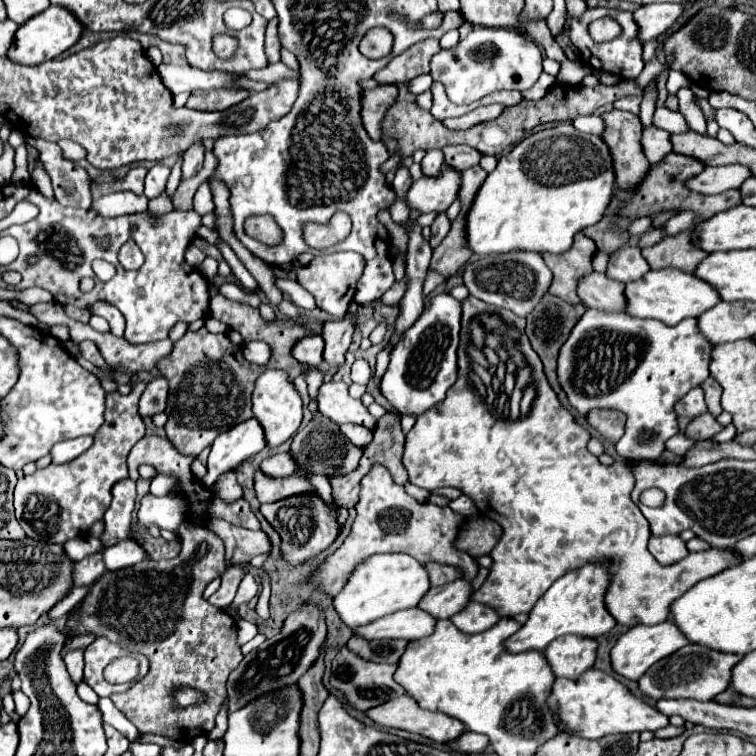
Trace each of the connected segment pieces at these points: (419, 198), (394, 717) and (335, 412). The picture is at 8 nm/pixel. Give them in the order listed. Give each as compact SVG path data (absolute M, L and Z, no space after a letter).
M443 165L441 177L421 177L407 191L409 209L423 213L445 211L459 191L459 173Z
M409 695L395 697L385 705L367 709L365 715L383 729L403 729L437 743L451 741L453 737L457 737L457 733L465 731L465 725L461 725L461 721L457 721L455 717L443 713L429 713L421 709Z
M329 381L319 387L319 413L329 417L333 423L357 423L365 425L367 429L373 429L377 419L373 419L367 411L367 407L353 399L347 391L347 385L343 381Z

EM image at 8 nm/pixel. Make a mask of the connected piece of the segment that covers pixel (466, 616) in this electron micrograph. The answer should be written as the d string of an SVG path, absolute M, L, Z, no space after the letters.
M467 603L459 613L451 617L451 623L461 631L461 633L479 633L489 629L493 623L497 623L499 615L481 603Z

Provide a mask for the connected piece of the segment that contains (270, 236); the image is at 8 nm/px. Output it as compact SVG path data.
M255 217L255 221L247 221L247 233L265 243L281 241L281 229L277 229L271 217Z

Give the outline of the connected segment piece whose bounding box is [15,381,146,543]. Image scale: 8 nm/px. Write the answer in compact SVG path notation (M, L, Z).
M139 381L137 385L133 385L129 395L121 395L119 391L111 391L105 395L105 423L93 435L95 439L93 445L75 461L69 461L63 465L51 463L49 467L37 469L33 475L25 475L19 479L15 487L15 513L27 537L37 541L49 541L49 543L65 543L69 539L75 539L87 533L95 521L103 521L103 515L111 503L111 485L115 485L121 477L127 477L127 463L125 463L127 453L145 435L143 419L137 413L137 403L145 387L146 383Z

